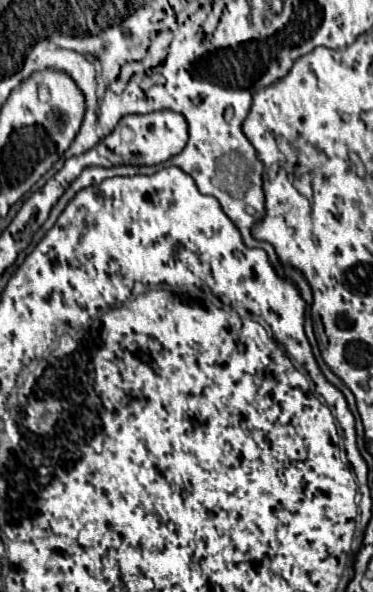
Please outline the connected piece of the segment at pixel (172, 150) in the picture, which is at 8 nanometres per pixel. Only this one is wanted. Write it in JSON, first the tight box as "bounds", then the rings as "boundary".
{"bounds":[97,111,187,167],"boundary":[[[155,111],[147,115],[125,115],[119,125],[107,135],[97,149],[105,157],[107,167],[113,165],[157,165],[181,153],[187,143],[187,121],[175,111]]]}

